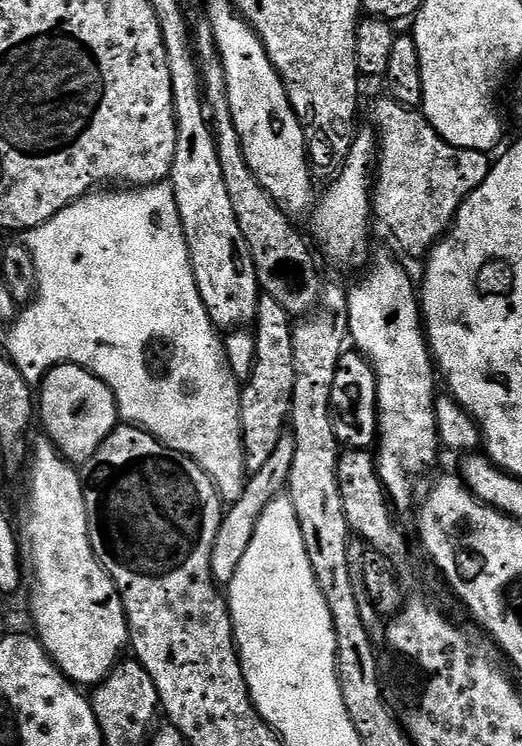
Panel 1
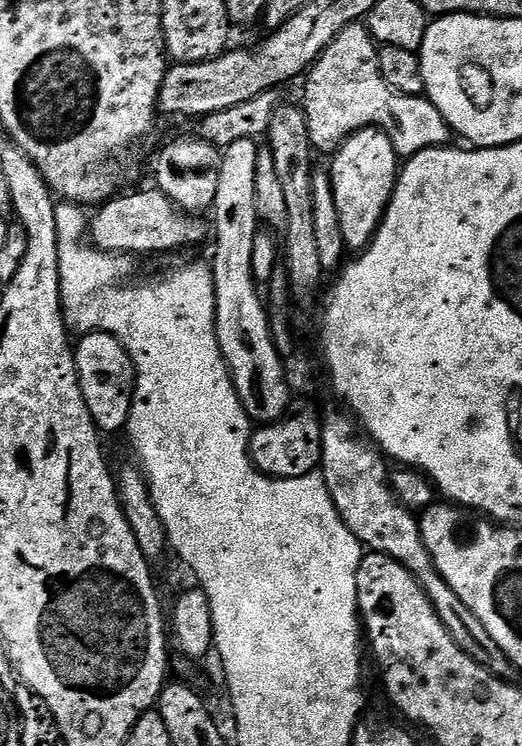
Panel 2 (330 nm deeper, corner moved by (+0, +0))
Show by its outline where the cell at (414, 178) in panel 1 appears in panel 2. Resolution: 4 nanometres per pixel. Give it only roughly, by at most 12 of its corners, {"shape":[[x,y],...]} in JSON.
{"shape":[[363,23],[308,69],[302,111],[317,153],[363,128],[397,157],[449,143],[424,96],[394,91]]}

